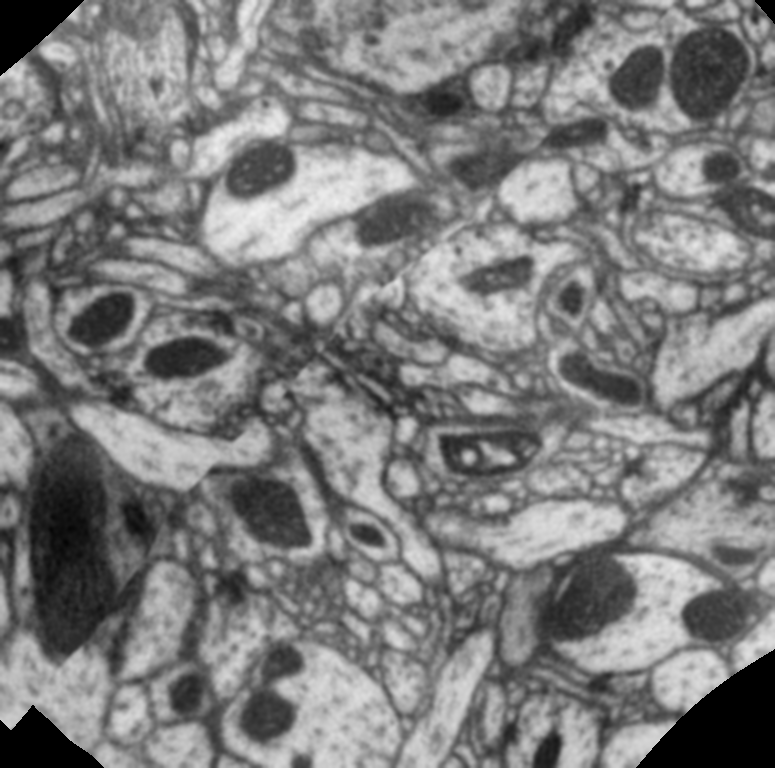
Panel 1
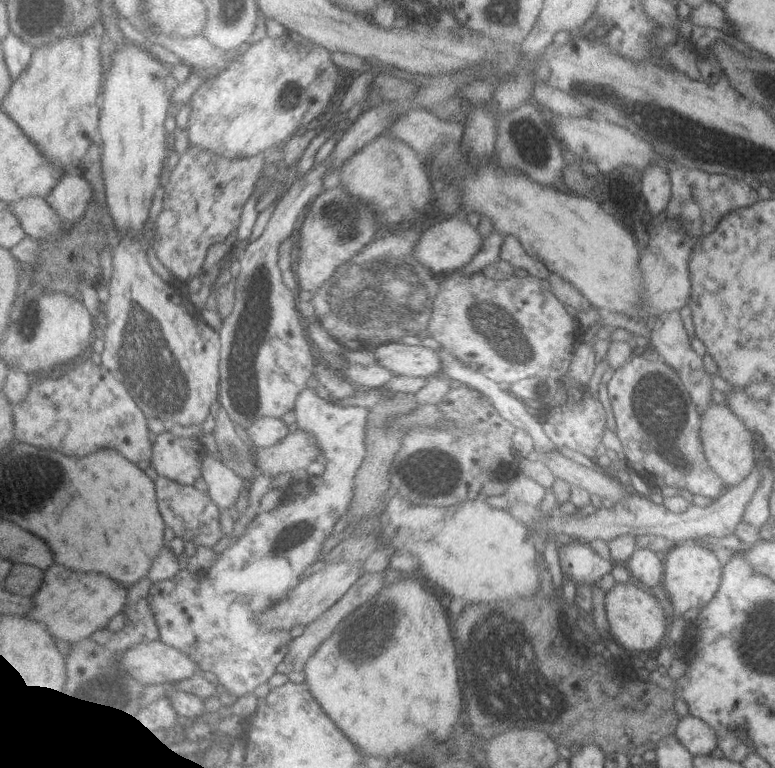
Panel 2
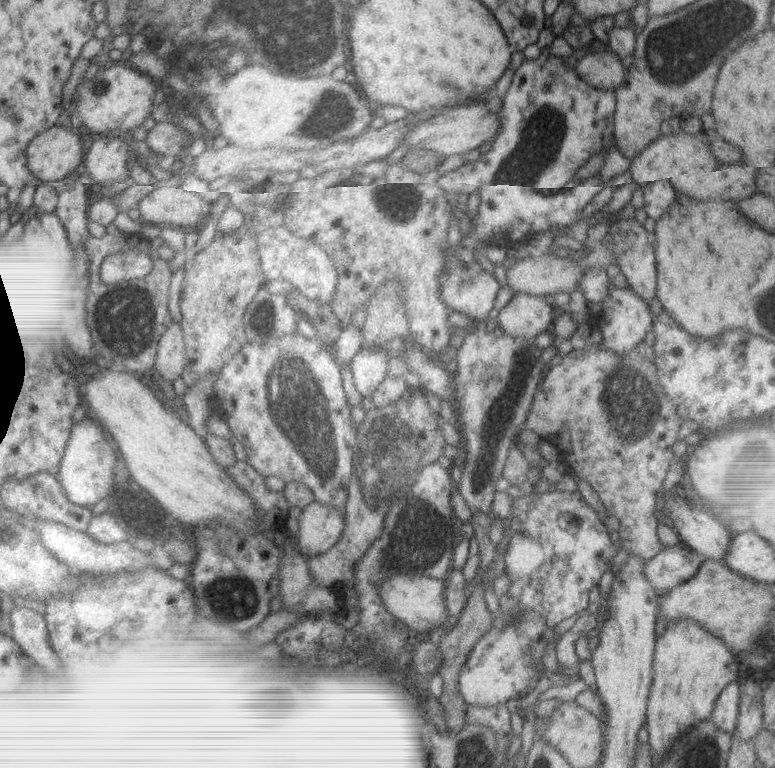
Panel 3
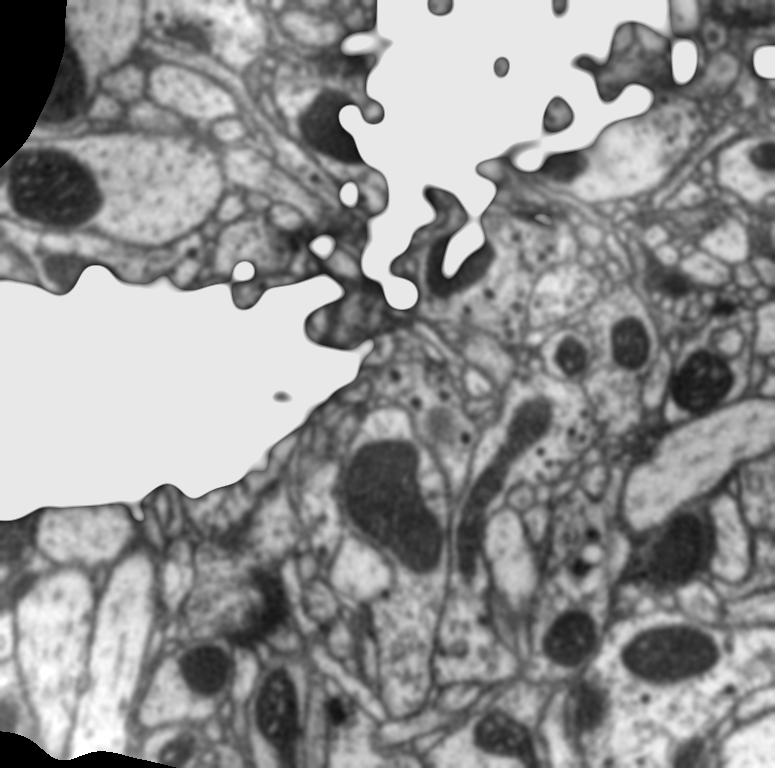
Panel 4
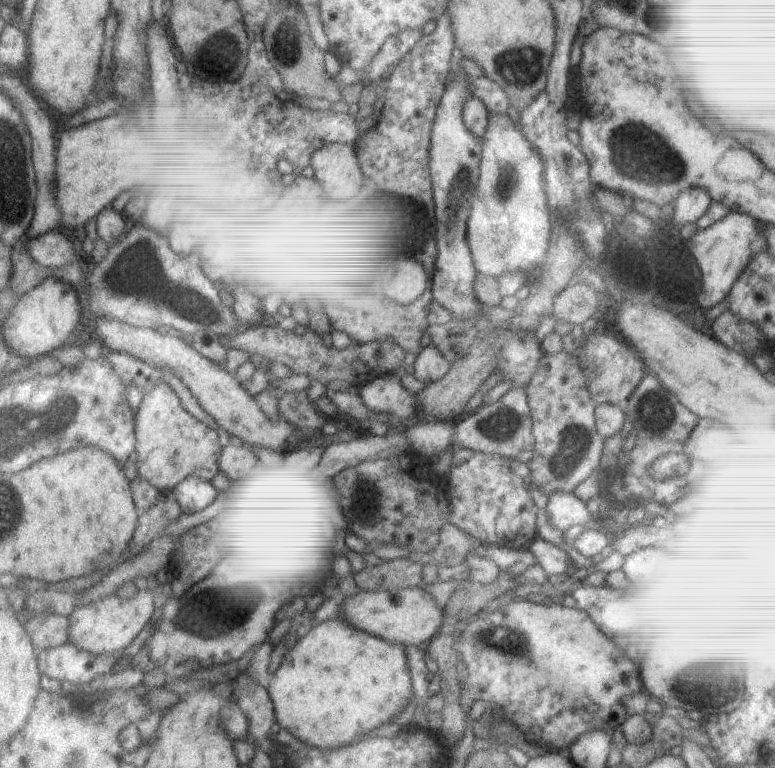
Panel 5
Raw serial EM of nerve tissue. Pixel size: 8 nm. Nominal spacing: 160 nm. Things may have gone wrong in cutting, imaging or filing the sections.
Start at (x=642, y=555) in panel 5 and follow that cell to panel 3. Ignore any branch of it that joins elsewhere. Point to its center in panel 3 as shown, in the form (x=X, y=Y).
(x=106, y=159)

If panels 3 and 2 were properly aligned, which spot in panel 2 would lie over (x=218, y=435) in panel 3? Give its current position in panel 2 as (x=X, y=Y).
(x=572, y=304)

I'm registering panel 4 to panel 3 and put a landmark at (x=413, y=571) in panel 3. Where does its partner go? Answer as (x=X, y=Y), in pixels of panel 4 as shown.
(x=387, y=537)

